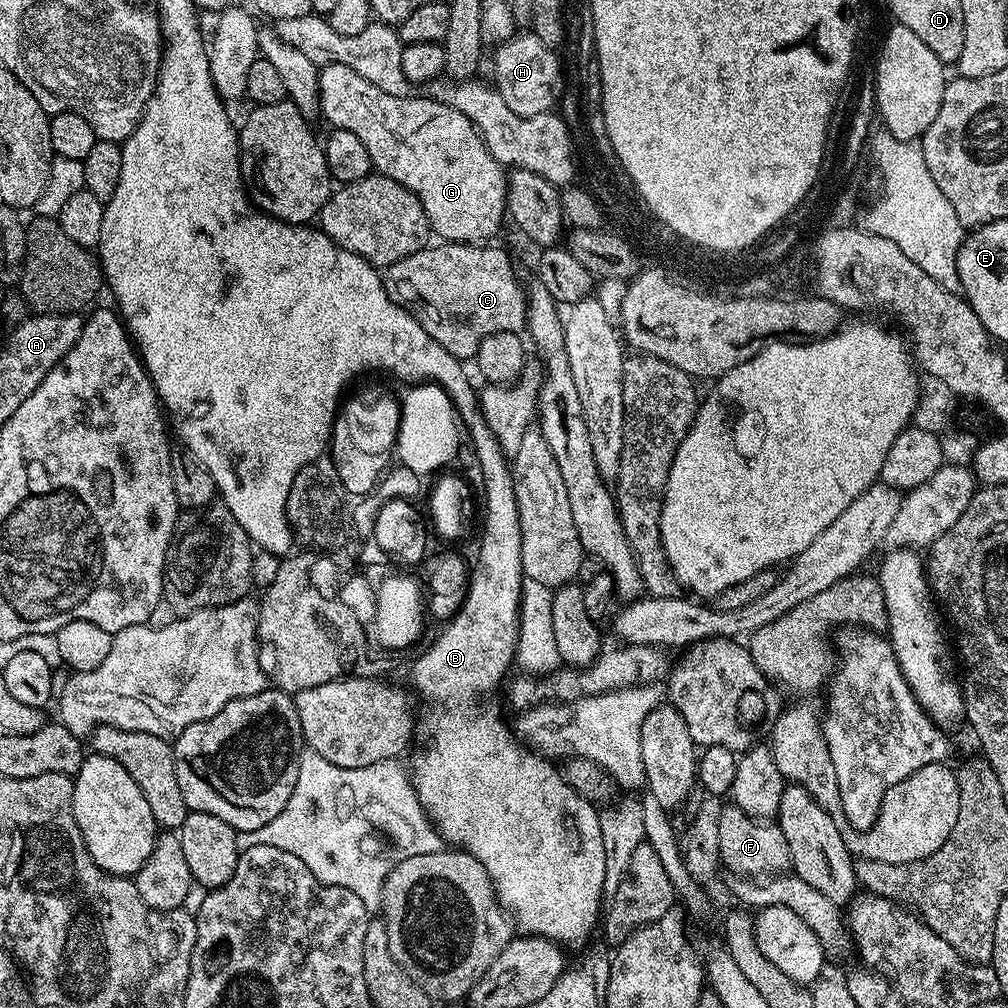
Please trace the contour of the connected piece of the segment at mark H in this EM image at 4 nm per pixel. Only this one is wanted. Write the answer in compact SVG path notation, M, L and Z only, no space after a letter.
M531 31L512 35L508 40L501 43L495 50L496 57L492 60L492 72L496 75L494 87L502 94L502 102L514 110L514 114L519 116L533 116L543 112L553 111L560 100L560 91L564 88L564 72L560 69L560 60L555 55L553 49L547 48L545 44Z

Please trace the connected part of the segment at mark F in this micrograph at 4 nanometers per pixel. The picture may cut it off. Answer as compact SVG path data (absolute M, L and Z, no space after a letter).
M726 804L720 809L718 844L721 865L731 875L762 878L781 875L791 869L789 840L779 823L755 820L736 805Z

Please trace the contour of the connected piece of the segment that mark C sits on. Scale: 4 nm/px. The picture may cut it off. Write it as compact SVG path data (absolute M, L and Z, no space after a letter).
M440 242L435 246L429 246L418 250L414 254L410 254L406 258L402 258L398 262L394 262L391 266L383 269L384 289L388 297L398 306L407 308L409 312L415 316L416 321L426 330L426 334L430 334L430 338L434 338L434 342L438 342L438 346L442 346L450 354L454 354L462 362L475 357L478 346L486 337L495 332L518 332L523 333L528 323L528 297L526 295L525 285L520 285L520 280L516 277L516 268L512 265L512 260L500 248L488 248L492 246L481 246L479 243L474 244L457 244L455 242Z

